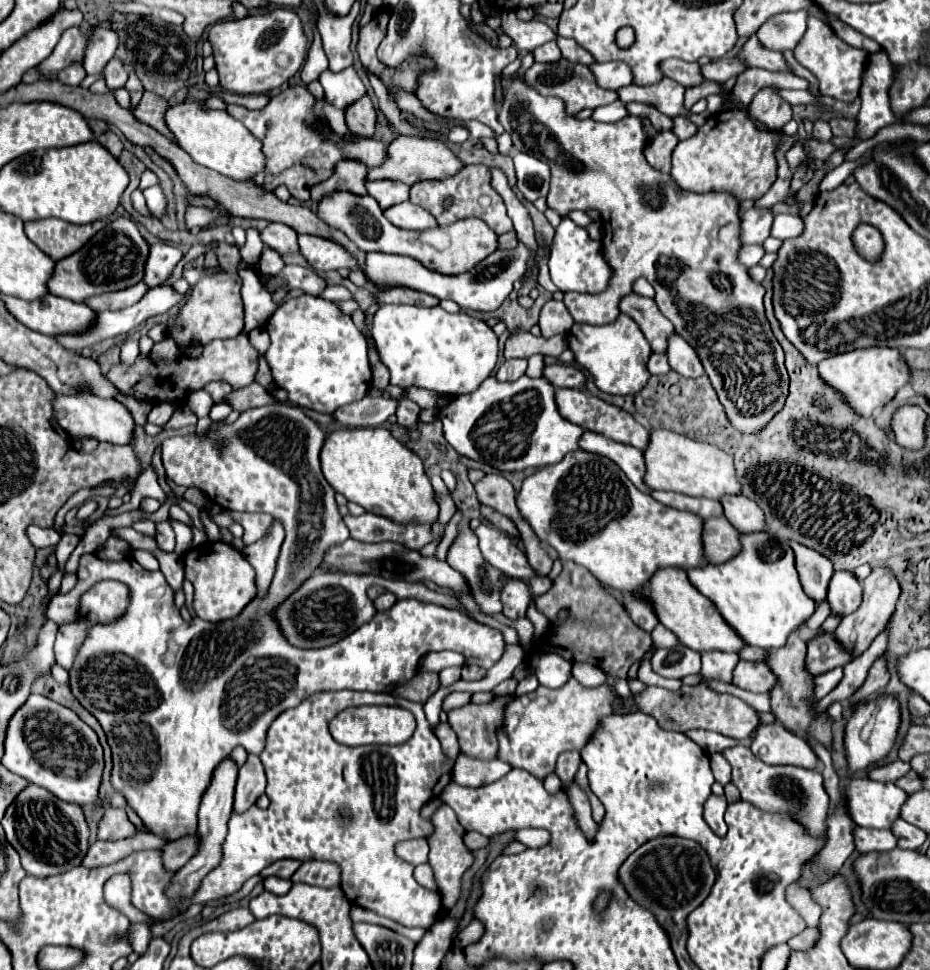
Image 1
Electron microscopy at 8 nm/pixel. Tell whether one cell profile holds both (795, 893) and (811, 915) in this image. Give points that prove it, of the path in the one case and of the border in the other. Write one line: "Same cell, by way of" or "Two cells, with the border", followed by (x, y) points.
Same cell, by way of (803, 904)

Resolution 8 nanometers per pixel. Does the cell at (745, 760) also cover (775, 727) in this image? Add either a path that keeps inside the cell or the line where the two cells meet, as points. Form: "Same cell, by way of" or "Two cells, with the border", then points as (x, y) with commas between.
Two cells, with the border (749, 744), (750, 750), (758, 758), (760, 758), (762, 762), (765, 762), (766, 764), (772, 766), (792, 765), (804, 767), (807, 769), (819, 768)

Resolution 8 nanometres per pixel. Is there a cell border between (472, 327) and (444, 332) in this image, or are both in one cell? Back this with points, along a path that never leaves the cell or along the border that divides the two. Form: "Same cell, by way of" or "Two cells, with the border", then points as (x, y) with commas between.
Same cell, by way of (459, 328)

